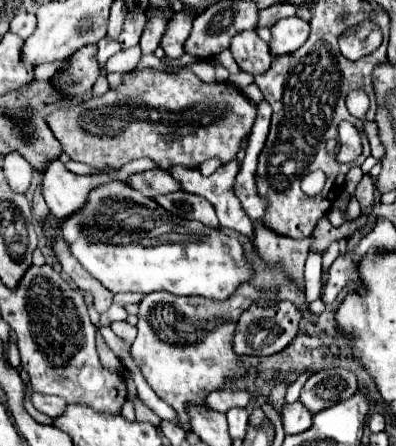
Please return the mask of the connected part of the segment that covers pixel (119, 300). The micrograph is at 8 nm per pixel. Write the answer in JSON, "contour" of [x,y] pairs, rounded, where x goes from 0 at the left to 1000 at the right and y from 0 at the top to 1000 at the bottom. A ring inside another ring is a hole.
{"contour":[[[298,657],[285,664],[285,677],[308,688],[318,688],[328,682],[351,679],[361,666],[364,661],[354,657]]]}

